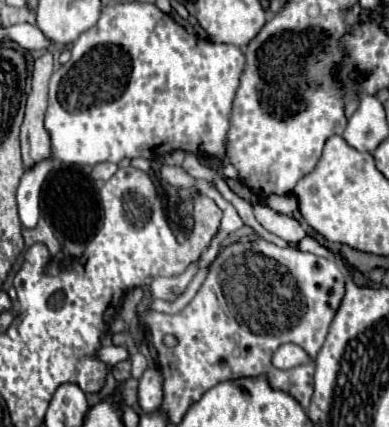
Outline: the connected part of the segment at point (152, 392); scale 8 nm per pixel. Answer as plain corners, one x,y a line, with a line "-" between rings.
146,369
140,385
138,385
138,397
144,411
156,411
162,405
162,373
158,369

